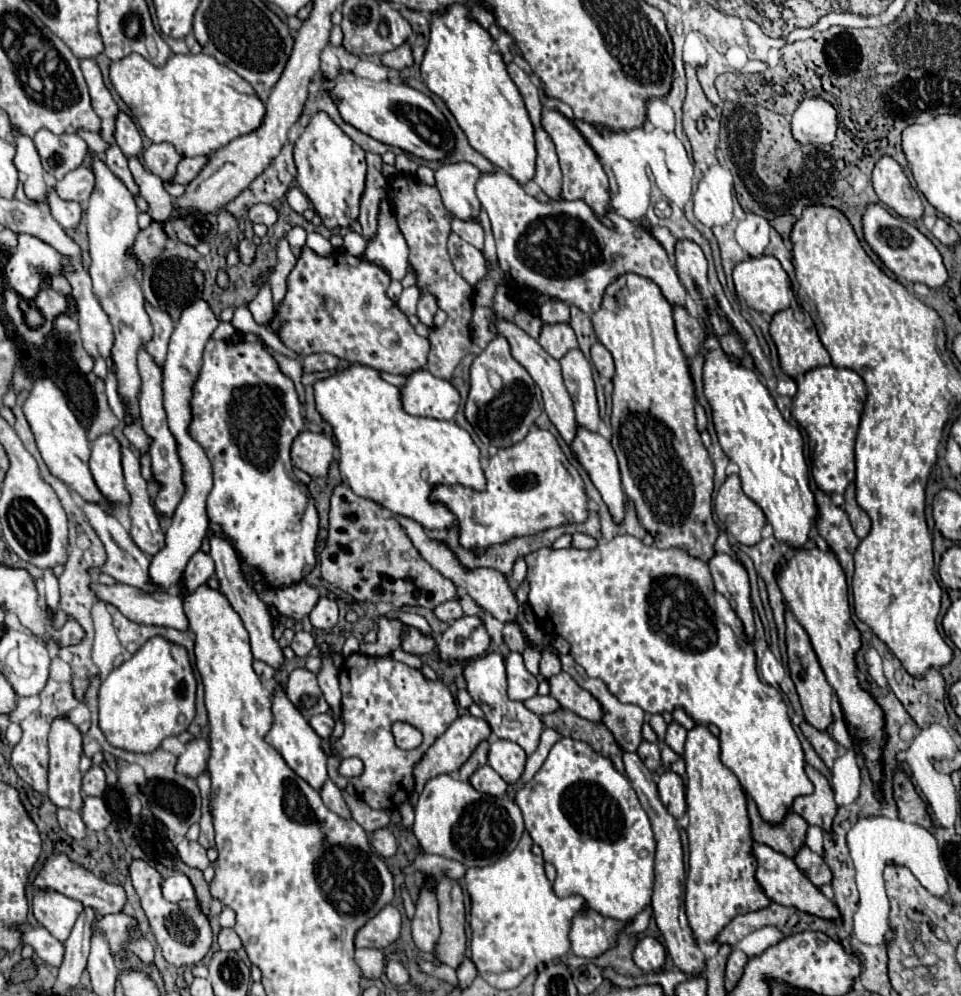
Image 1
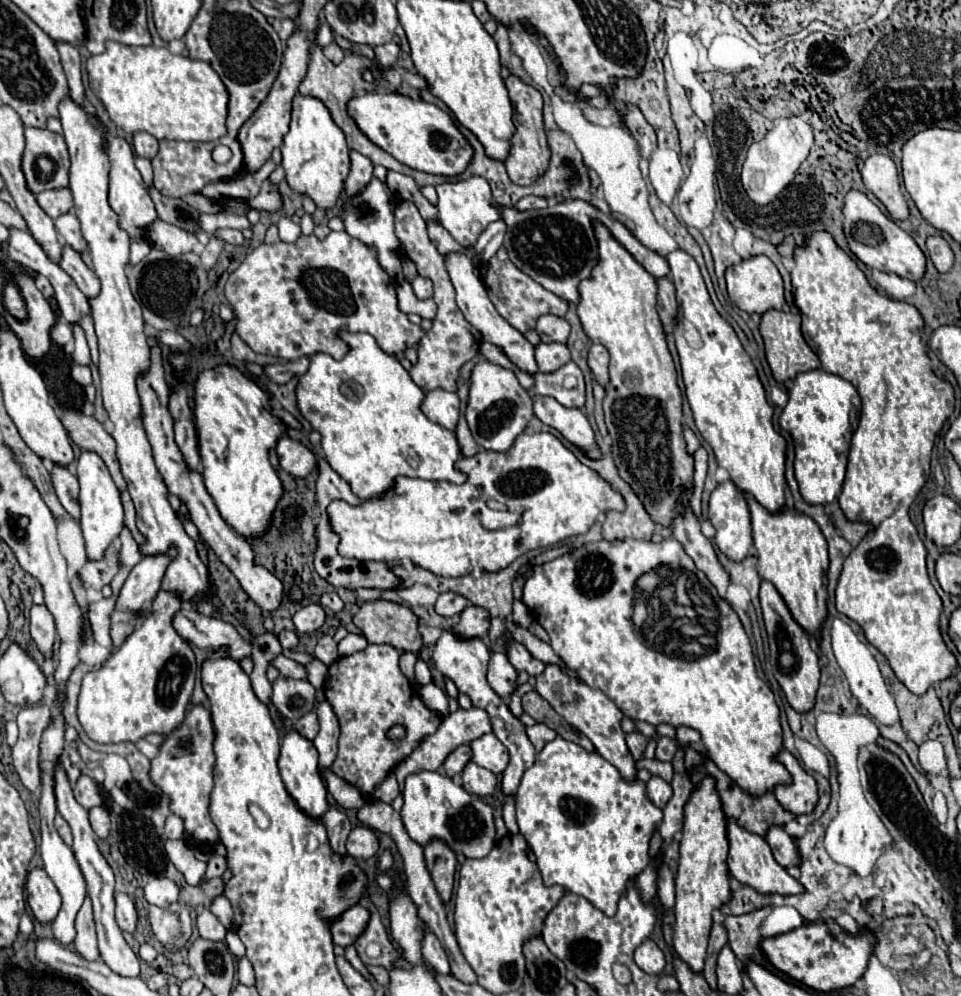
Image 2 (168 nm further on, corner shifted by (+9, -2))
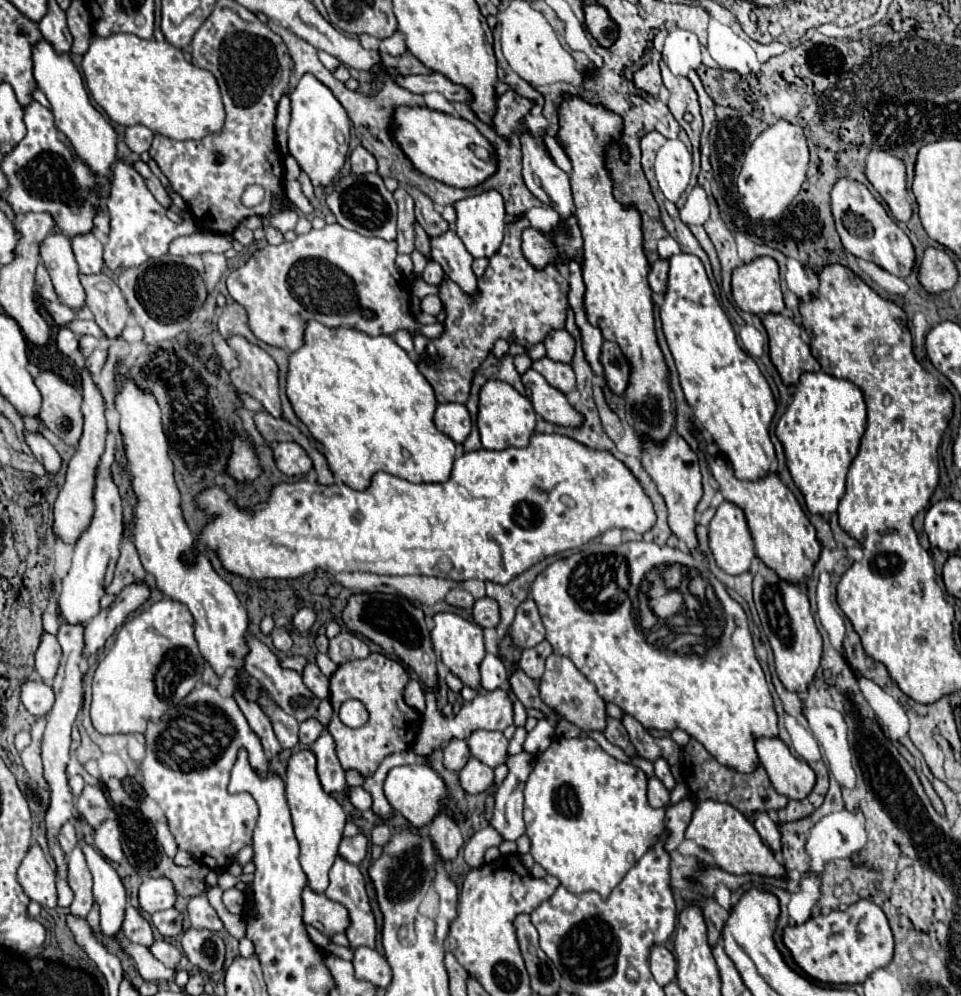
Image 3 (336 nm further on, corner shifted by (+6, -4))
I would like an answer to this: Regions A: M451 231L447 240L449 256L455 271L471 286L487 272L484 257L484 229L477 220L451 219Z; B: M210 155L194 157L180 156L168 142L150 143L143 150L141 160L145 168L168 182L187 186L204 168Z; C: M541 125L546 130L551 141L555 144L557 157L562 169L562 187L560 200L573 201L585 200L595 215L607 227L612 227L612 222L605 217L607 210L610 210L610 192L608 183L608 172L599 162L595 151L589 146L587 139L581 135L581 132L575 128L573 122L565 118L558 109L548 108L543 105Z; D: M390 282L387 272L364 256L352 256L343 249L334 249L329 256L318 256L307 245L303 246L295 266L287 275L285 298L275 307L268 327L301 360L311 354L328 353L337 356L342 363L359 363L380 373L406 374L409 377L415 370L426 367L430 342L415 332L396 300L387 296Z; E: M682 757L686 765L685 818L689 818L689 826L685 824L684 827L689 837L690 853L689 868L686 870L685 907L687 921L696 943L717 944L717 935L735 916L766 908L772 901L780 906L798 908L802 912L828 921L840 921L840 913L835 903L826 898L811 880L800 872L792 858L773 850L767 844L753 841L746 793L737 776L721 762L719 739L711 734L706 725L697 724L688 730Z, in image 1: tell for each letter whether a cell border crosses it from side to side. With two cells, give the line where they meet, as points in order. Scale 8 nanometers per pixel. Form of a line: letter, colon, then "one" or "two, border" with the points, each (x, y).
A: two, border (452, 231), (467, 241), (482, 252)
B: two, border (182, 156), (177, 163), (173, 176), (167, 181)
C: one
D: one
E: two, border (753, 841), (750, 850), (756, 862), (754, 879), (760, 889), (772, 900)

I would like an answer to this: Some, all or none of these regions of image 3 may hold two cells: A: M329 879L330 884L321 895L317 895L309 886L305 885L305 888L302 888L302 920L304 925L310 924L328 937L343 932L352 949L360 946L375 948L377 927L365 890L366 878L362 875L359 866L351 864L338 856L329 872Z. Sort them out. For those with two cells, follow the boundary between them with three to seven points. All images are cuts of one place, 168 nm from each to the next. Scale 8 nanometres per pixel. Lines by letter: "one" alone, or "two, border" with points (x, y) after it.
A: two, border (324, 892), (329, 898), (340, 903), (345, 908), (348, 914), (345, 932)

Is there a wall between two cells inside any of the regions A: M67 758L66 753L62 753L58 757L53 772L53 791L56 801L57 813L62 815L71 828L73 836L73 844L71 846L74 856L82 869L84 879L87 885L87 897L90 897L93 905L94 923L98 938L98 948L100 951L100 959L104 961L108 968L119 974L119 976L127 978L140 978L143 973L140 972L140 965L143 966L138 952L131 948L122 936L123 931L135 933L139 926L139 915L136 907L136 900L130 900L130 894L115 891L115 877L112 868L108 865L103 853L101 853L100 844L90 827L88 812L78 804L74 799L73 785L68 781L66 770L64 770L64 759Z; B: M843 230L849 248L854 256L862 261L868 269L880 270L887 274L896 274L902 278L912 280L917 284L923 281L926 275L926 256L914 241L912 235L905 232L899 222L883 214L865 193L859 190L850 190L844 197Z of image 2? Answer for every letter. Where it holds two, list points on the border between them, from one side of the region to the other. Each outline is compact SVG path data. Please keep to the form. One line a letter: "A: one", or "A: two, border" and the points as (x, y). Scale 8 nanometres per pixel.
A: two, border (115, 891), (113, 894), (114, 919), (123, 930)
B: one

